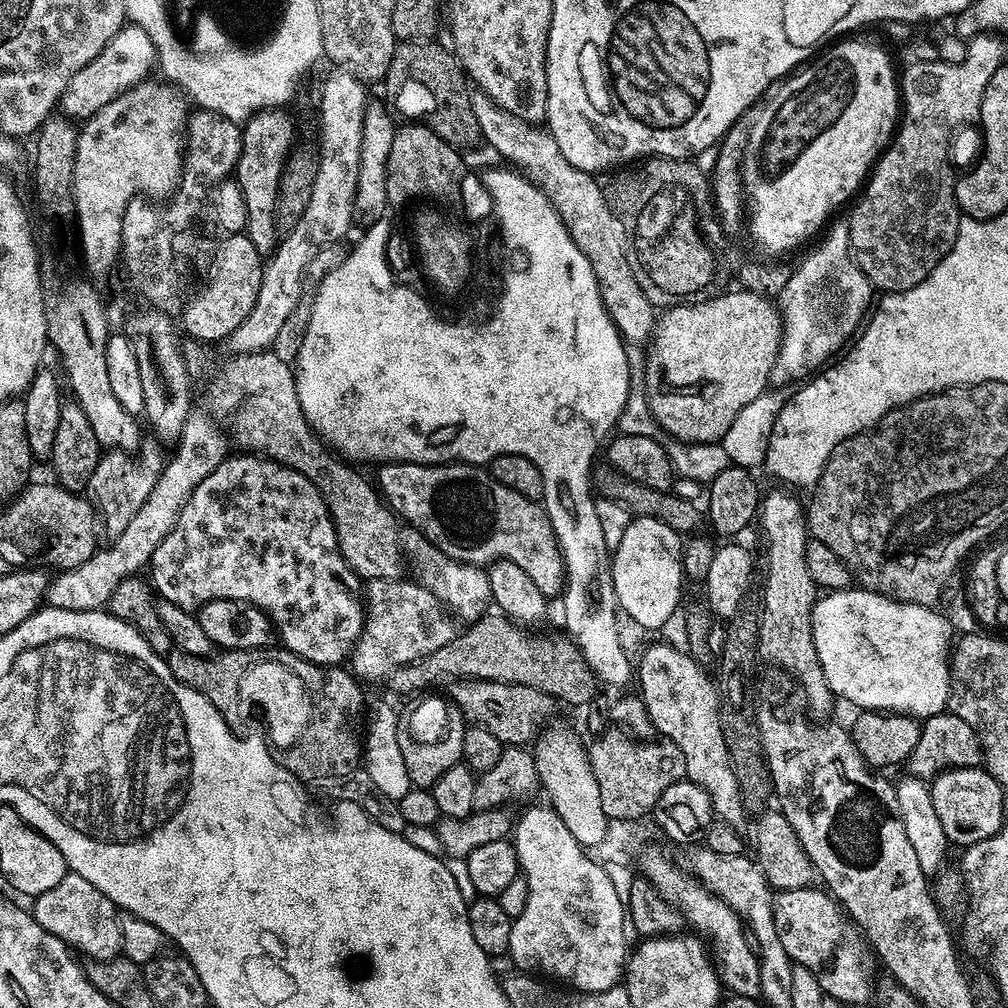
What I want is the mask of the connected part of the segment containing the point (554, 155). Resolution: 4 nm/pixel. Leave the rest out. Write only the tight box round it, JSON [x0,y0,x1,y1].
[472,92,657,345]

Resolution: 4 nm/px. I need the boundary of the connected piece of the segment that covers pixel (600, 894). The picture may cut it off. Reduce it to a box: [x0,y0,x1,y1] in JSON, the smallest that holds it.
[507,806,630,992]

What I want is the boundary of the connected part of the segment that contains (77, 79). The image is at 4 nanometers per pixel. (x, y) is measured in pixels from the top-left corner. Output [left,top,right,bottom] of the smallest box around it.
[59,23,158,122]

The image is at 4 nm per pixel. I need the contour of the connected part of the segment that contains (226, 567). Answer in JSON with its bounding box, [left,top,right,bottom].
[150,454,364,666]

